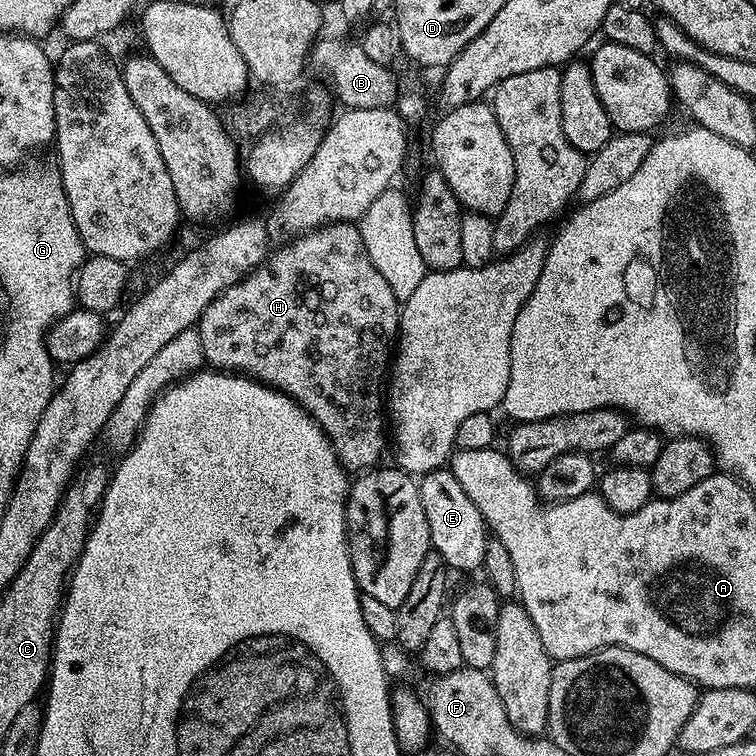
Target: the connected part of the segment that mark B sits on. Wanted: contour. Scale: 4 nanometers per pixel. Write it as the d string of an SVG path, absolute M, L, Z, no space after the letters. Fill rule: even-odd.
M325 38L317 39L313 44L310 53L311 67L316 67L316 72L321 76L321 81L326 82L327 87L331 91L331 95L341 100L344 103L345 109L350 108L391 108L395 105L397 96L401 92L402 84L396 81L396 76L392 73L391 67L383 68L378 66L378 62L366 58L366 50L362 50L359 42L352 44L348 40L324 40Z

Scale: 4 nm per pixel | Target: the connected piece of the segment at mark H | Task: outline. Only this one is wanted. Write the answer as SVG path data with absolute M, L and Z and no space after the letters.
M355 223L321 224L319 228L295 237L291 242L277 247L260 267L253 269L243 280L232 284L200 315L198 331L202 338L204 359L213 369L251 376L252 379L267 384L269 388L277 388L297 404L300 404L318 422L318 426L328 435L336 457L345 470L372 470L381 463L380 455L384 452L384 432L386 436L386 396L382 389L386 384L386 373L390 368L390 357L398 343L400 334L401 301L396 299L394 290L390 290L390 282L378 274L374 262L366 254L366 246L362 242L362 234Z

